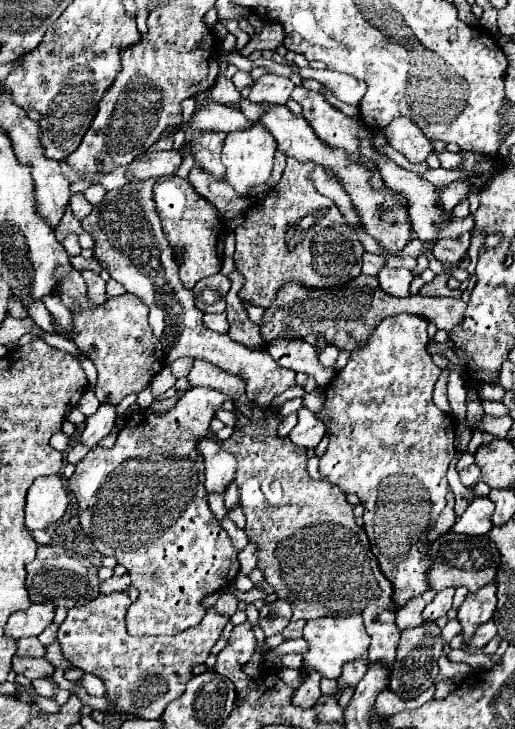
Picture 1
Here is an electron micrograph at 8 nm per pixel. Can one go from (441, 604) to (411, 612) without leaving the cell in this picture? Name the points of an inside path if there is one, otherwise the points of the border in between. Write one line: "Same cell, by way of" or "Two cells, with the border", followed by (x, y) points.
Two cells, with the border (424, 621), (422, 615), (423, 610), (425, 609), (425, 606), (427, 606), (427, 604), (429, 604), (429, 602), (433, 600), (436, 593)

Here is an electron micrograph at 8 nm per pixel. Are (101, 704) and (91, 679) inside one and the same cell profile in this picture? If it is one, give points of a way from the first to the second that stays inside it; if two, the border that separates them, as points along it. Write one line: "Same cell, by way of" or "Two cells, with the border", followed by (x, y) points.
Two cells, with the border (79, 682), (85, 688), (85, 690), (87, 690), (89, 695), (98, 697), (106, 696)

